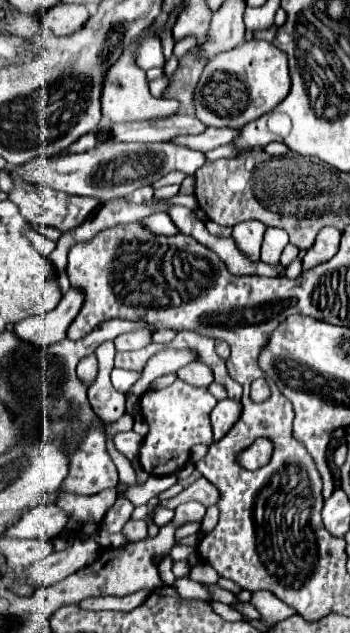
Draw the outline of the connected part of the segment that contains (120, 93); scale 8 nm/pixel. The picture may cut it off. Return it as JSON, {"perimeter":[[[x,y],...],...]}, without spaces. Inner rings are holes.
{"perimeter":[[[132,45],[110,65],[110,69],[104,75],[102,95],[100,95],[102,115],[108,117],[114,123],[122,123],[122,121],[160,119],[160,117],[168,117],[168,115],[178,113],[178,109],[180,109],[178,101],[172,101],[172,99],[154,99],[150,95],[146,73],[142,69],[136,69],[136,65],[132,65],[130,51],[132,51]]]}

